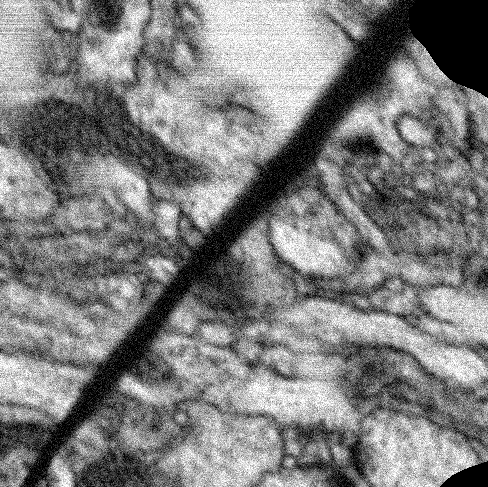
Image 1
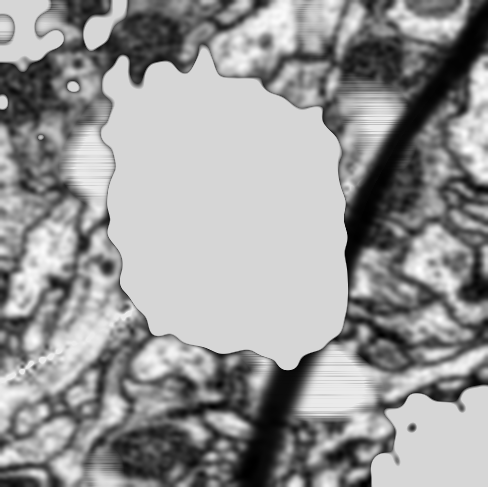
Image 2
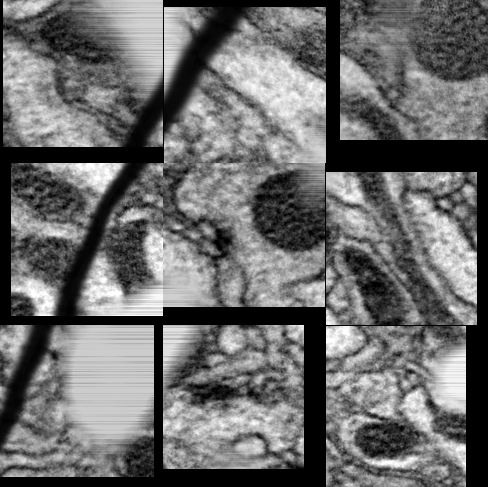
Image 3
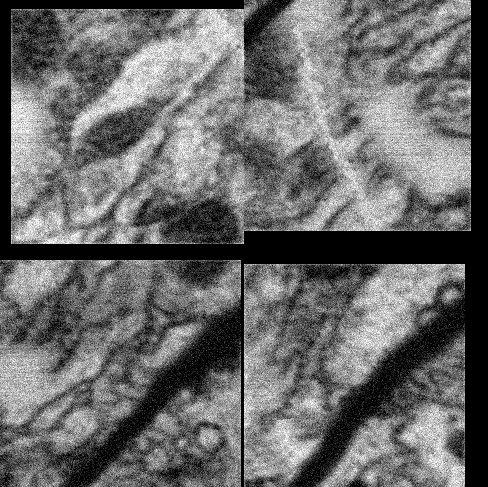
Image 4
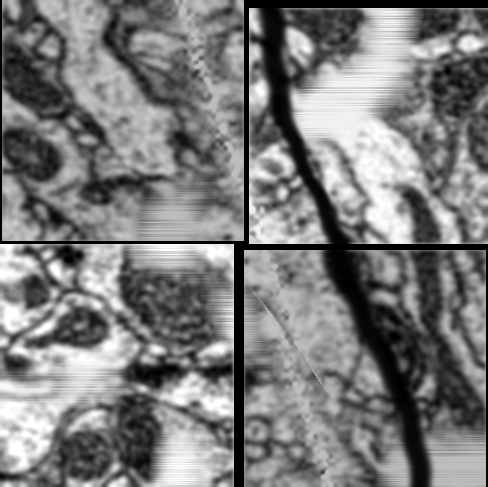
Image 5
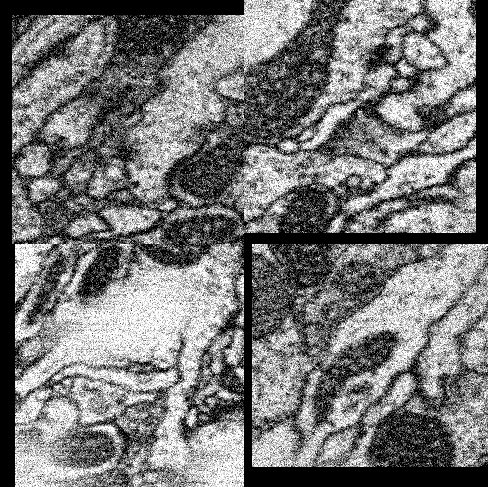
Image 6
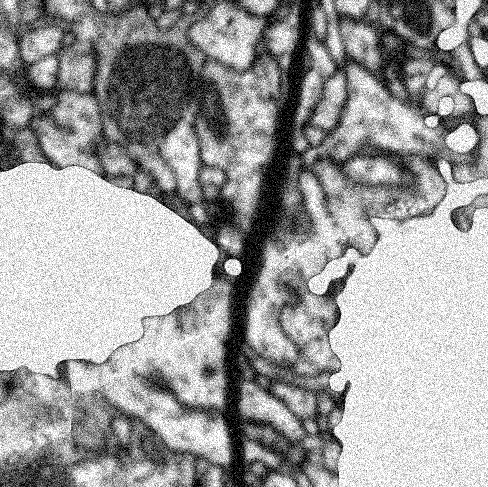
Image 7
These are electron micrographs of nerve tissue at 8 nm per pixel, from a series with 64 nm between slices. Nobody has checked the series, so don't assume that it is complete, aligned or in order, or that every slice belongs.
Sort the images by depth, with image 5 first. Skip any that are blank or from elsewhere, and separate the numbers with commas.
5, 3, 6, 4, 1, 2, 7

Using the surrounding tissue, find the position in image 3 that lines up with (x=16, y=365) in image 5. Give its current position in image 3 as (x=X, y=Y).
(x=28, y=434)

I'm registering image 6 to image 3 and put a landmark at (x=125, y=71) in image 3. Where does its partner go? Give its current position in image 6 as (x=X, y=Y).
(x=121, y=61)

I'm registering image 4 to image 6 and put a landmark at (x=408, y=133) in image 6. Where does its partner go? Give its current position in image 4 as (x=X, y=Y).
(x=394, y=52)

